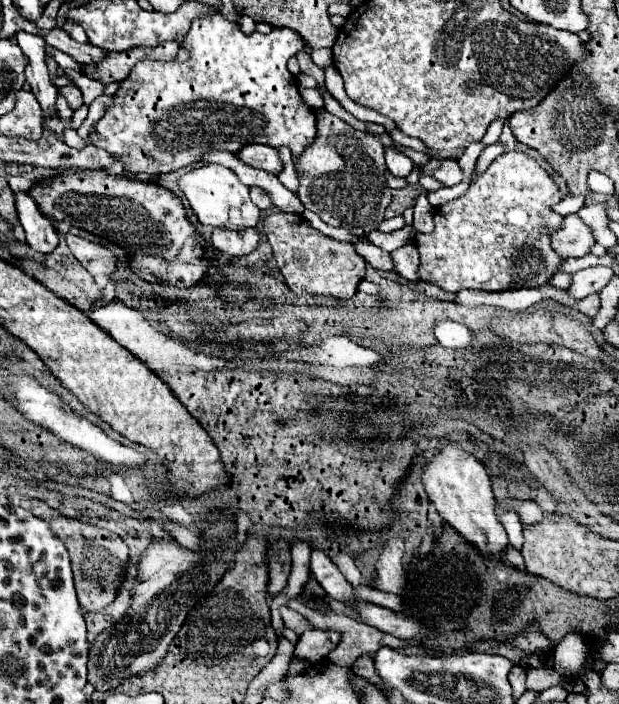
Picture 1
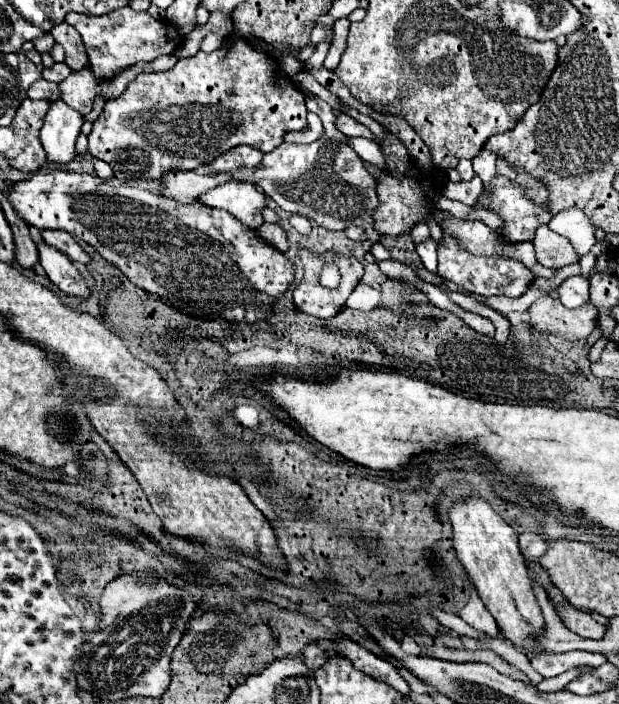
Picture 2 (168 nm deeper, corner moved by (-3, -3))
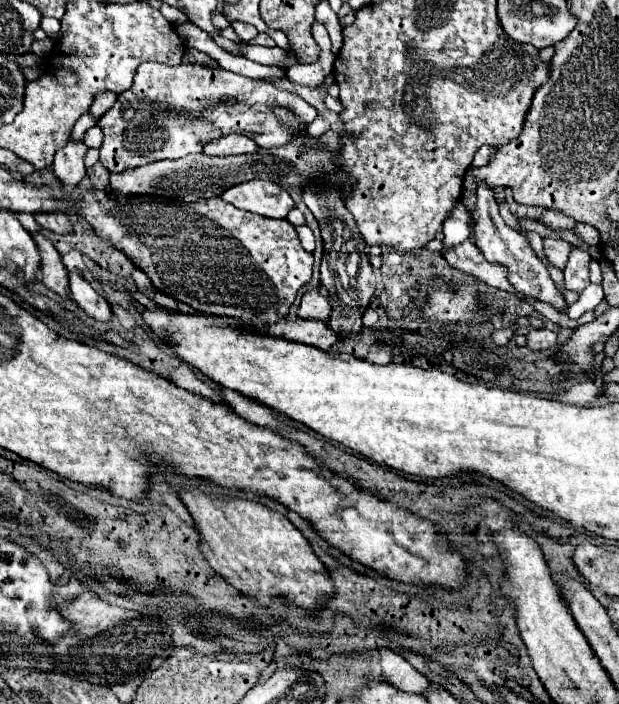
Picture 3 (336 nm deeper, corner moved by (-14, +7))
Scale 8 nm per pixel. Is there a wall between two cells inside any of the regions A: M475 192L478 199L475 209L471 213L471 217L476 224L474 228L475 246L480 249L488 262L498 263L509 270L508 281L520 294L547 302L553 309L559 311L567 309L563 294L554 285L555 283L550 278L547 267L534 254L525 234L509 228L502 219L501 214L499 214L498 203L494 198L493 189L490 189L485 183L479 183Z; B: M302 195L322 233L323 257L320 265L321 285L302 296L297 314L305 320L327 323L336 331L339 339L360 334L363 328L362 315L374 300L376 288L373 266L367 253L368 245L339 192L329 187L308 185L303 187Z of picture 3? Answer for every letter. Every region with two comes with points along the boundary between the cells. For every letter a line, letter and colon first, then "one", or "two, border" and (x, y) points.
A: one
B: two, border (320, 285), (324, 288), (331, 306), (331, 313), (327, 322)

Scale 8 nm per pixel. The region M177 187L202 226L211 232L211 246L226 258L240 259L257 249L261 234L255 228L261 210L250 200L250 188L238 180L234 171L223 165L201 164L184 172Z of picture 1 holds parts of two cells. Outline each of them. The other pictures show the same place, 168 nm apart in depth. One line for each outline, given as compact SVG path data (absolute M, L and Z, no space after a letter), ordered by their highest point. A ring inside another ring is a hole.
M201 164L197 169L184 172L178 179L177 187L182 191L198 221L208 230L255 228L261 218L261 210L250 200L250 188L238 180L234 171L223 165Z
M211 228L211 246L226 258L240 259L257 249L261 234L256 228Z

